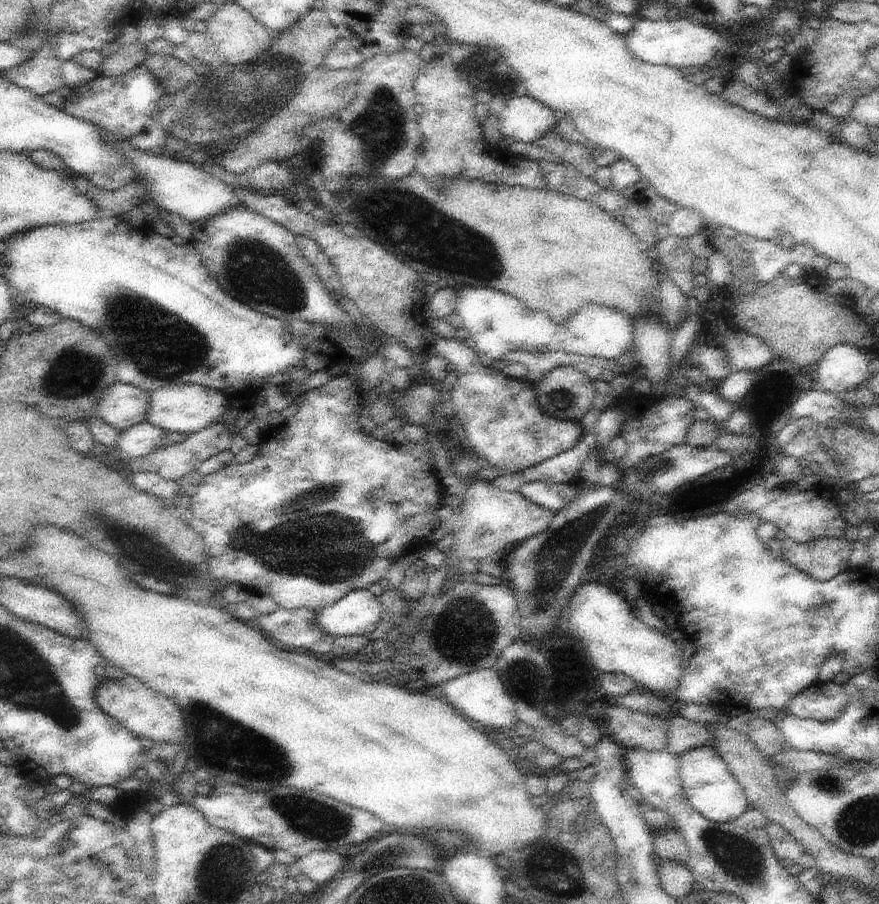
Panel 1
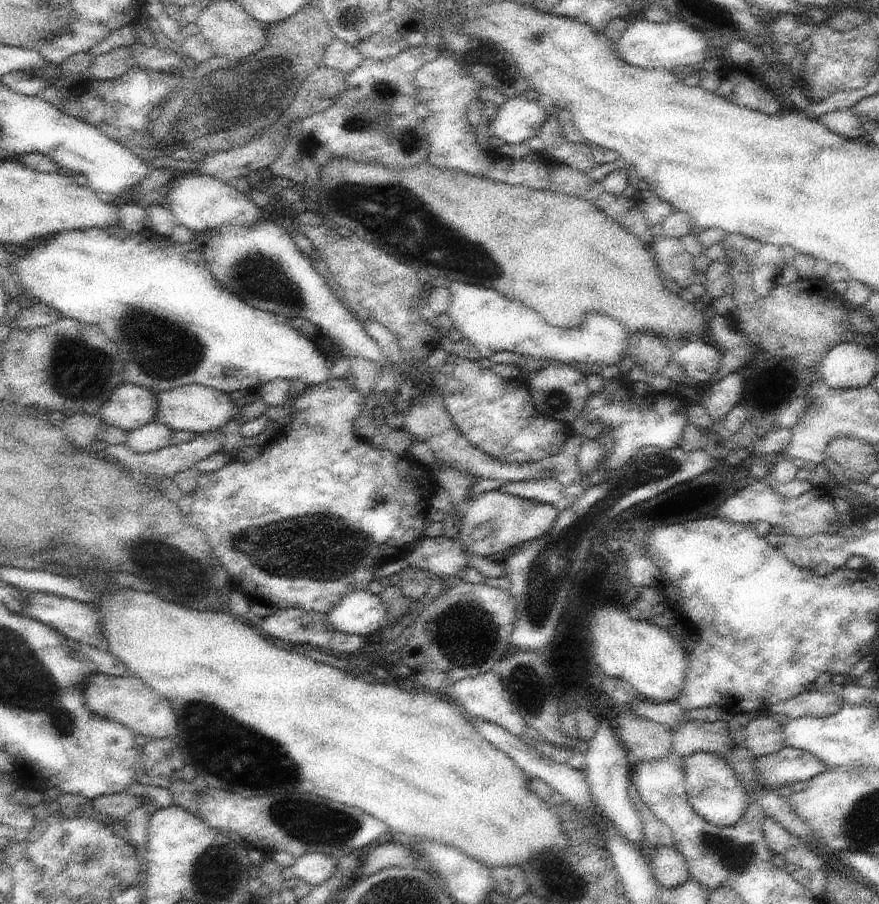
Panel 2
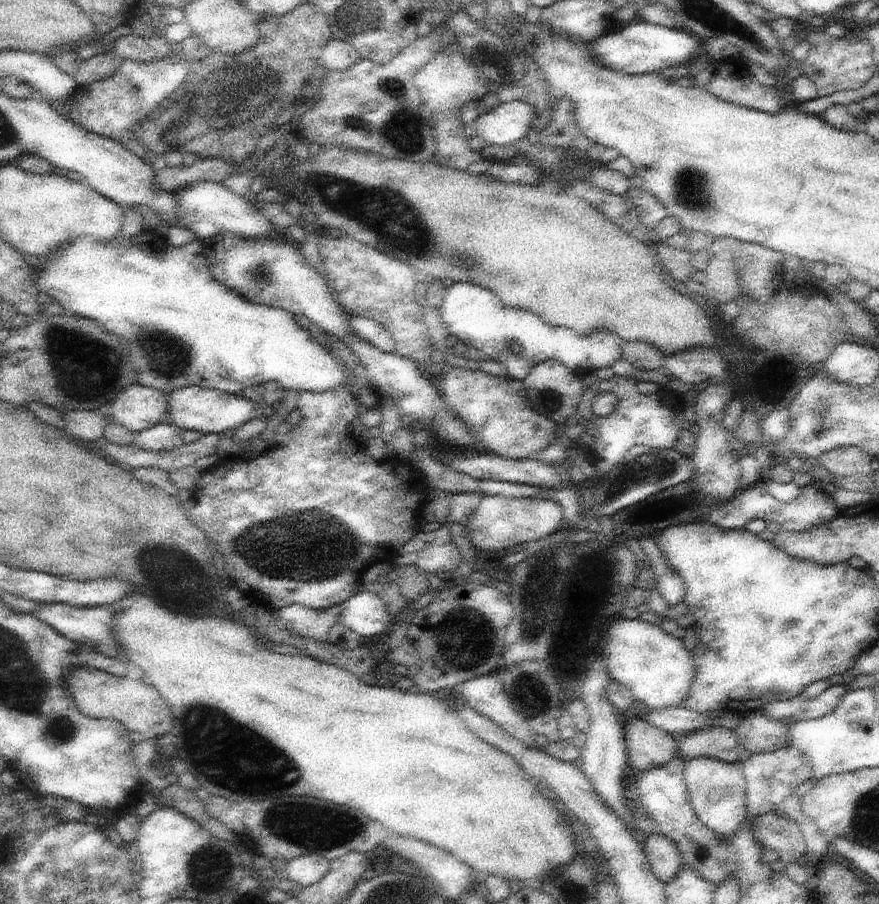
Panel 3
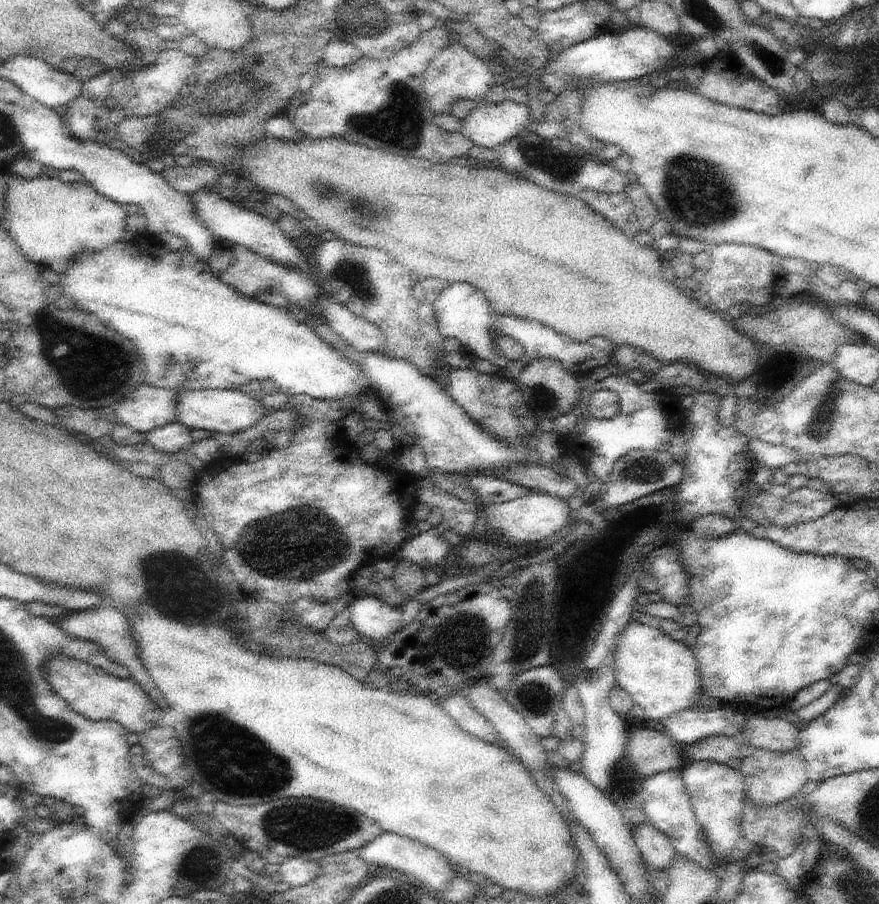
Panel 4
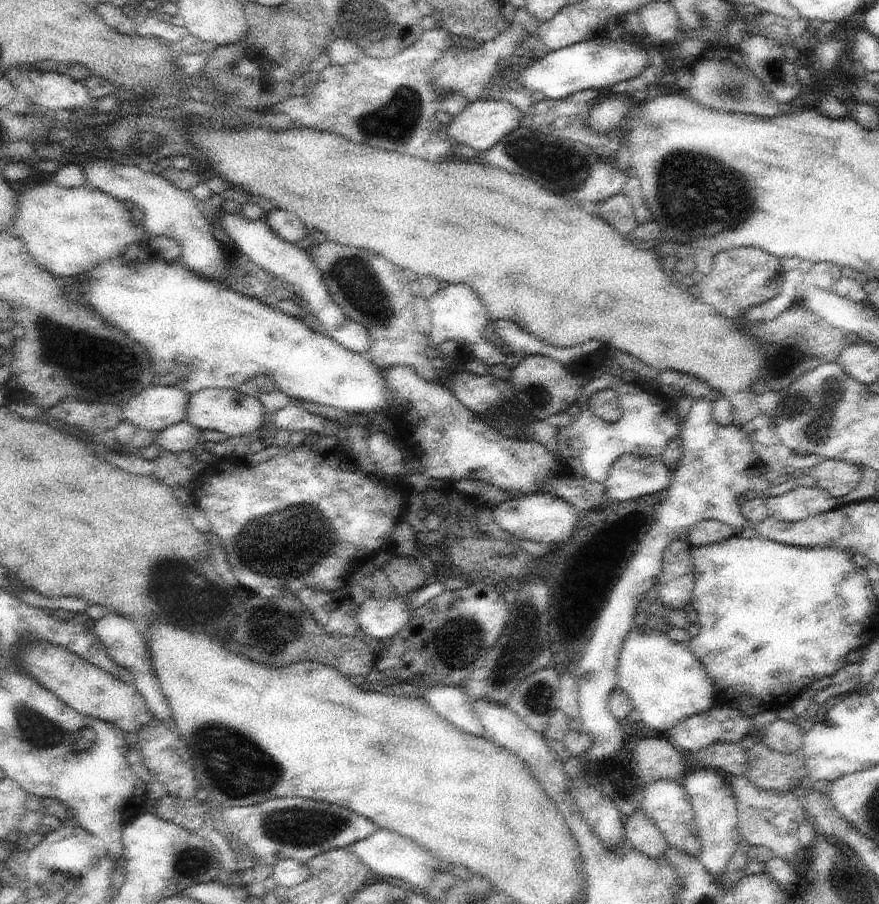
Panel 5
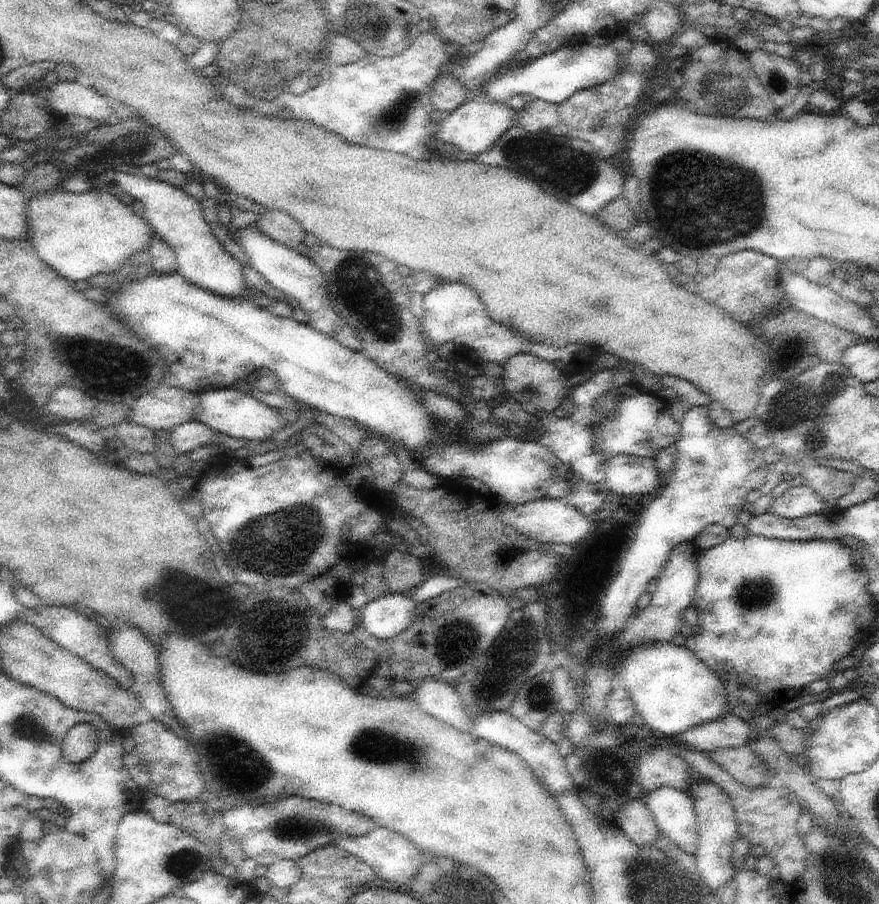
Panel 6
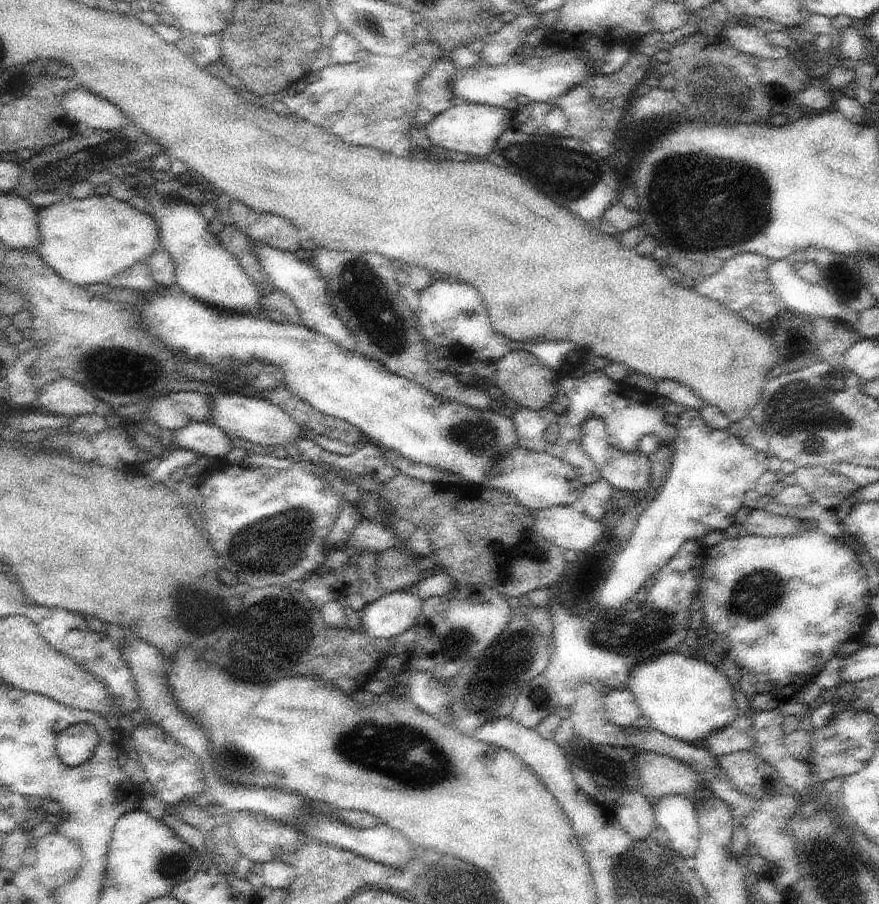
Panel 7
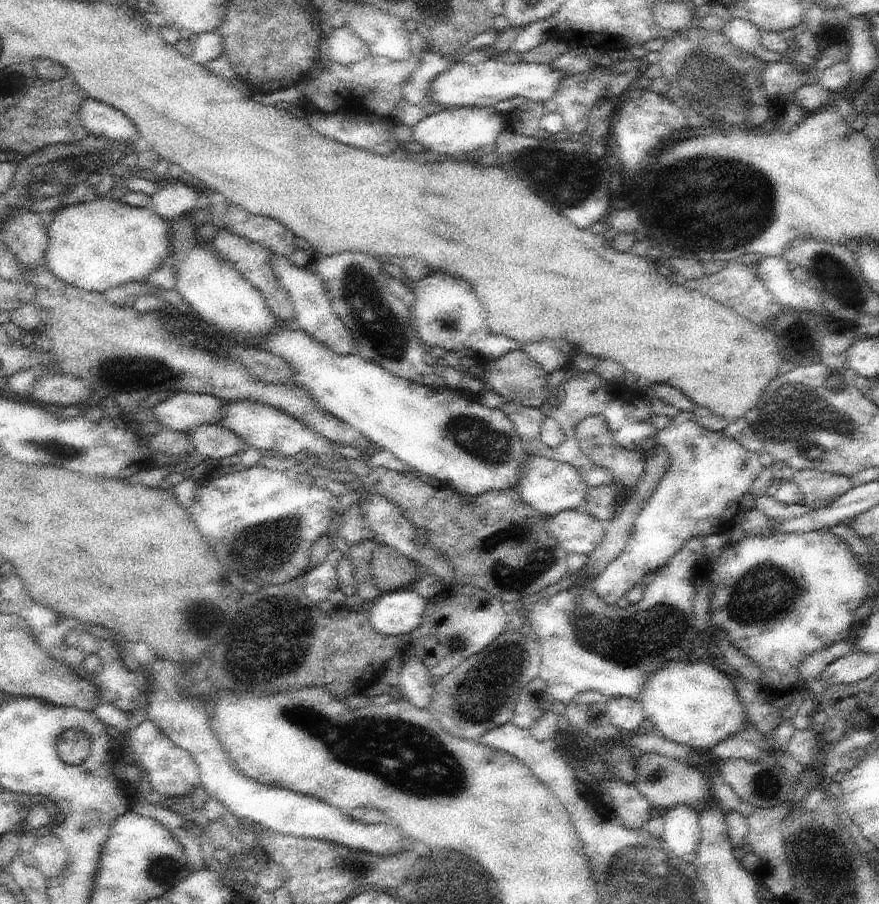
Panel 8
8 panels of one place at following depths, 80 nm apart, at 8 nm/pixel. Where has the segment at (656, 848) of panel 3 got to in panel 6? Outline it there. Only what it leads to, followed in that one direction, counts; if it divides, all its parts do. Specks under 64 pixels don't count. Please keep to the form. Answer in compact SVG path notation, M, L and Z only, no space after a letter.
M630 800L622 808L615 807L614 818L628 839L640 848L655 846L660 838L661 831L645 802Z

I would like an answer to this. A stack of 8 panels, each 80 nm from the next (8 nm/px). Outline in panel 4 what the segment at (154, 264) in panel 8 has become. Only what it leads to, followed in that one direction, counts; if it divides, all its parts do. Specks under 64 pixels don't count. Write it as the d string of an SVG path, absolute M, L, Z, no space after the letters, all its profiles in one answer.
M14 173L2 176L6 188L1 224L22 254L40 268L60 274L80 251L101 251L123 239L126 209L100 194L84 178L72 184L49 174L33 179Z

